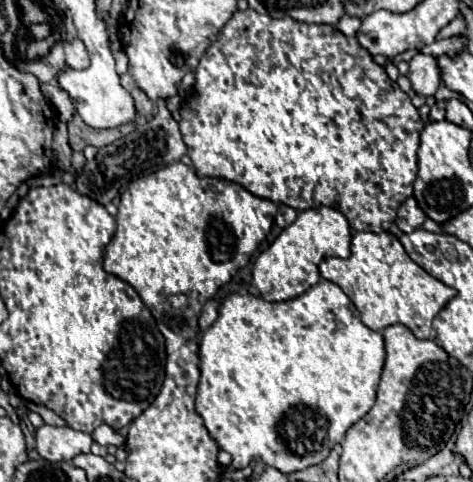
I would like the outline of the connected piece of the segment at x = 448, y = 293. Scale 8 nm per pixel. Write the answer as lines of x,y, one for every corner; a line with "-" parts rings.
391,231
355,233
351,241
351,257
323,259
319,263
319,273
345,291
345,295
357,307
361,321
369,329
381,331
389,325
401,323
409,327
417,339
437,337
431,321
443,309
443,305
457,295
453,287
447,287
439,279
431,277
425,269
421,269
415,261
411,261
401,241

